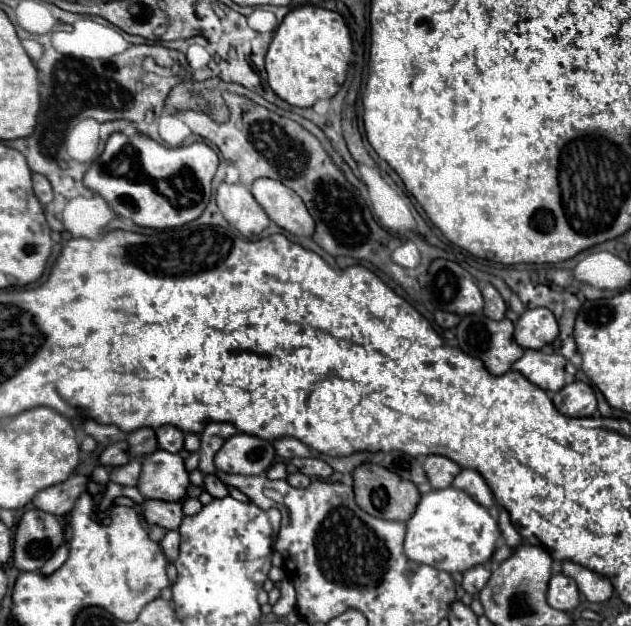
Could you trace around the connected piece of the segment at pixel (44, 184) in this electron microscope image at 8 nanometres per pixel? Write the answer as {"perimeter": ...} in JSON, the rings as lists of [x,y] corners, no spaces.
{"perimeter":[[[34,173],[32,175],[32,183],[34,183],[34,193],[38,197],[38,201],[42,205],[48,205],[52,201],[52,187],[50,187],[50,181],[44,177],[44,175],[38,175]]]}

